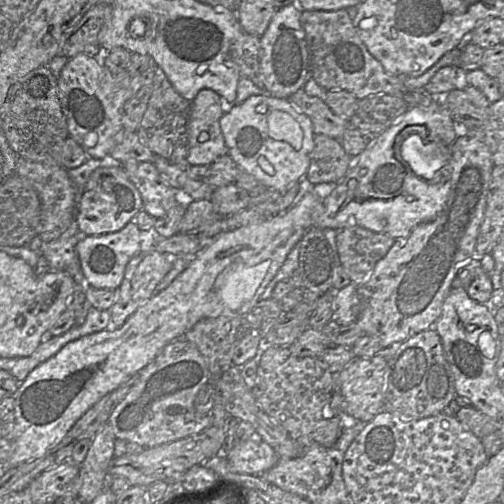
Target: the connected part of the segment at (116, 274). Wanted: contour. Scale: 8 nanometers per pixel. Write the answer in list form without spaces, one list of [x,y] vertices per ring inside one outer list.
[[[132,220],[117,232],[86,236],[80,240],[76,245],[76,252],[87,286],[117,290],[123,280],[129,261],[142,253],[141,242],[143,239],[144,234]]]

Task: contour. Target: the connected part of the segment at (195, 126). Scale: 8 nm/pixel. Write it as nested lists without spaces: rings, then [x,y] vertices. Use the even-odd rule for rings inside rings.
[[[201,89],[191,102],[187,152],[187,163],[191,166],[209,166],[220,156],[228,154],[220,128],[220,118],[225,113],[220,98],[221,97],[211,89]]]

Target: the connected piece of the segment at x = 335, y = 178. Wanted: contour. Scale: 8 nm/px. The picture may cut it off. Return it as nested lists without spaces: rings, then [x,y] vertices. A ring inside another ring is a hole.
[[[323,134],[314,135],[314,145],[305,177],[307,183],[339,182],[352,165],[352,156],[345,151],[340,140]]]

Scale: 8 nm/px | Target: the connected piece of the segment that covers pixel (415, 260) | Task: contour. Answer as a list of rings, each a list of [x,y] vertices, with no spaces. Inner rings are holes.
[[[482,128],[461,130],[451,146],[425,141],[414,133],[402,143],[400,155],[418,177],[424,180],[448,177],[451,187],[444,209],[433,220],[417,225],[407,238],[395,239],[386,255],[376,263],[367,280],[358,286],[360,312],[356,322],[365,334],[378,338],[383,351],[392,350],[411,336],[434,328],[459,268],[476,255],[476,240],[484,217],[494,168],[493,153],[485,143]]]

